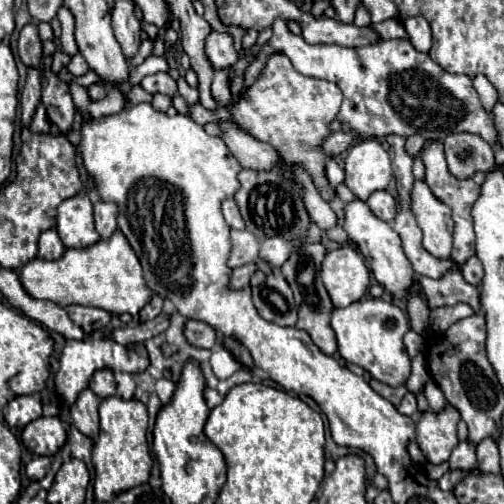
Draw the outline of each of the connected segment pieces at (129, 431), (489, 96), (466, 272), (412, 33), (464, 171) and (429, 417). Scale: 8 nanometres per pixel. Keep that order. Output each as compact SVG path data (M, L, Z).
M119 396L105 398L99 406L101 430L99 440L93 446L93 468L95 468L95 498L109 502L117 494L145 484L151 472L151 452L147 444L147 408L141 400L123 400Z
M479 74L479 76L473 78L473 86L475 86L475 90L477 90L479 98L481 98L483 108L491 114L493 106L497 104L497 90L491 86L491 82L483 74Z
M471 256L463 266L461 266L461 272L465 276L465 280L473 286L479 286L481 284L481 278L483 278L483 266L479 262L477 256Z
M423 16L409 18L405 22L405 30L407 30L409 42L415 46L415 50L429 52L429 48L431 48L431 28L427 26L427 20Z
M449 134L443 140L449 172L457 178L471 178L475 172L495 170L493 146L477 134Z
M447 404L439 414L423 412L417 422L417 444L423 450L427 462L443 464L449 460L451 450L459 444L457 440L459 412Z

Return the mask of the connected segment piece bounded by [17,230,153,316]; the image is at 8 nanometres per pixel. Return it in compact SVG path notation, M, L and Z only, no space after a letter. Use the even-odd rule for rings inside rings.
M117 230L109 240L99 240L87 248L67 248L59 260L33 258L21 266L17 274L29 296L51 300L59 306L79 304L103 308L111 314L129 312L131 316L137 316L153 296L143 280L141 264L121 230Z

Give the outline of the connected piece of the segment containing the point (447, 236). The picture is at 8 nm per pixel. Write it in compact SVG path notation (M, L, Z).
M415 182L411 192L411 210L423 230L423 248L435 258L449 260L453 248L451 208L439 202L425 182Z

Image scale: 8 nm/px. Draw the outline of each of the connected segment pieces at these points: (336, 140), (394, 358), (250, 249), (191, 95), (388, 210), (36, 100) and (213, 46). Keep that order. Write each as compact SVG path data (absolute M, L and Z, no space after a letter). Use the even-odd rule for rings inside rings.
M333 132L325 138L323 142L323 152L327 156L339 156L343 154L355 140L359 140L355 134L349 134L349 132Z
M381 298L353 302L347 308L335 308L331 326L337 336L339 354L345 362L367 370L375 380L387 386L403 386L411 374L411 358L403 344L403 334L409 330L409 320L399 306Z
M231 230L231 240L233 240L233 250L229 258L231 268L239 268L247 262L255 262L259 254L259 240L255 234L247 230Z
M180 77L177 80L178 93L185 98L185 102L189 104L189 106L193 106L193 104L199 104L199 90L197 88L191 88L189 84L187 84L184 77Z
M385 190L371 194L371 198L367 200L367 206L369 206L371 212L373 212L379 220L383 220L383 222L391 222L391 220L395 218L395 214L397 214L395 198L393 198L389 192L385 192Z
M29 68L27 74L27 84L25 90L21 94L21 120L23 126L29 128L31 118L37 110L37 106L41 104L41 82L39 82L39 70L37 68Z
M211 30L211 34L205 38L205 54L215 72L229 70L229 80L233 80L233 76L235 76L233 66L239 60L239 52L235 50L233 36L229 32Z

